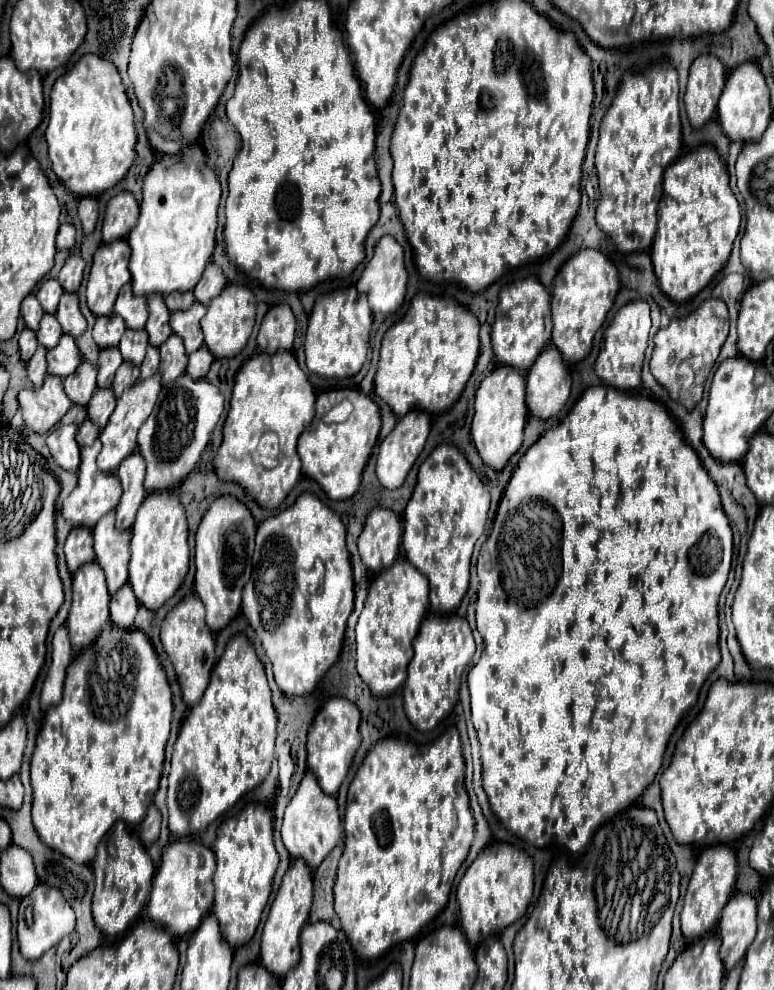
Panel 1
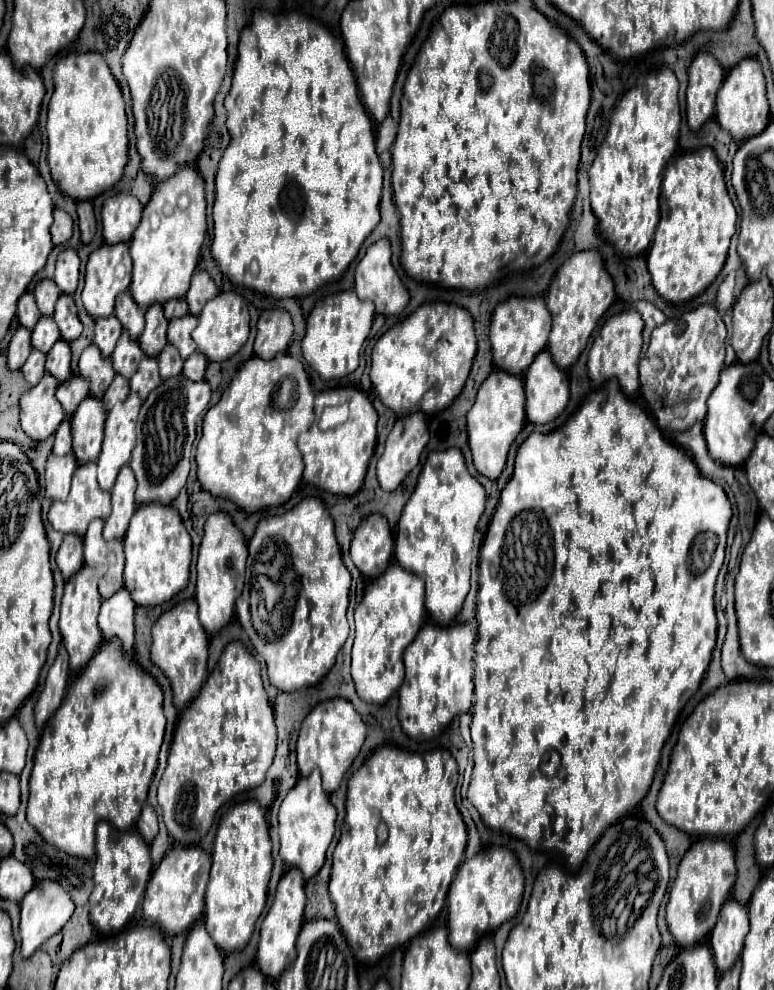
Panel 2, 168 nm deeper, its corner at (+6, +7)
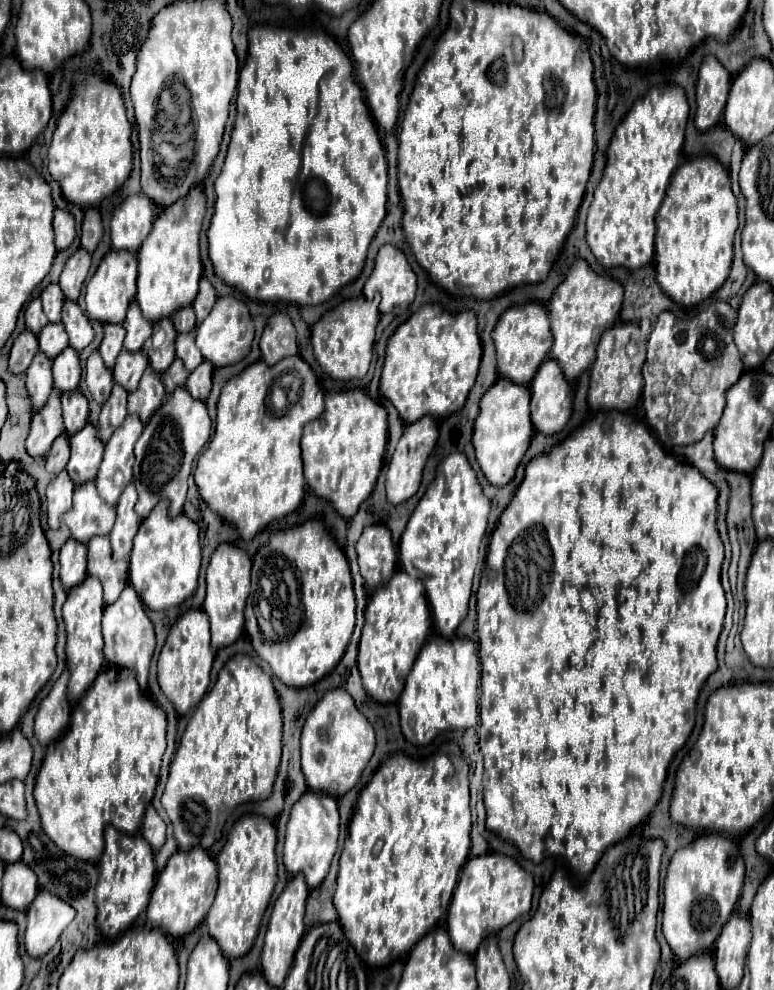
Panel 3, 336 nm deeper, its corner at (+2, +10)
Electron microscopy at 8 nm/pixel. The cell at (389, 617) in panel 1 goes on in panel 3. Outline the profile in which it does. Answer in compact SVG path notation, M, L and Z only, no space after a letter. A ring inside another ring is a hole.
M397 570L393 578L379 586L365 608L365 626L359 642L359 672L365 692L379 704L391 704L399 698L405 678L427 640L433 626L427 594L419 578Z

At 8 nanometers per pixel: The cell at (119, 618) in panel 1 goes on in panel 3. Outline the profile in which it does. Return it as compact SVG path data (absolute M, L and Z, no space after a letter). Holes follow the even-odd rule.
M129 584L117 602L105 606L105 614L103 614L103 640L105 640L105 648L103 648L103 656L107 662L111 662L113 666L127 666L133 668L137 672L137 682L141 686L141 690L147 688L147 672L149 672L149 662L155 650L155 632L153 632L153 624L145 614L143 602L137 596L137 592L133 590L133 586Z

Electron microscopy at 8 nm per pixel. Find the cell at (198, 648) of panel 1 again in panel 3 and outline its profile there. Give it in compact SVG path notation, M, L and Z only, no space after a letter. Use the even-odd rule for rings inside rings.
M193 608L185 612L171 628L165 640L165 646L161 648L159 662L157 662L157 680L169 702L175 706L177 714L185 714L193 710L199 700L207 694L209 680L211 680L211 664L213 664L215 652L211 648L211 636L209 636L209 620L207 614L199 608Z

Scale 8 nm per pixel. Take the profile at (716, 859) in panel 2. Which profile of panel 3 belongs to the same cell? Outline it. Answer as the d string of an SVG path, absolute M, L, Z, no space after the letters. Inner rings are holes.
M705 834L675 852L663 886L663 936L679 960L713 948L723 924L735 912L743 878L743 858L739 846L731 838Z

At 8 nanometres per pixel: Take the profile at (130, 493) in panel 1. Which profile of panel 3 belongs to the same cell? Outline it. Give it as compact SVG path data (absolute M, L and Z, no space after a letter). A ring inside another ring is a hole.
M131 482L117 502L117 520L109 534L113 546L113 558L129 558L129 552L133 548L133 536L137 534L137 528L141 524L141 518L135 512L135 502L137 492L135 484Z

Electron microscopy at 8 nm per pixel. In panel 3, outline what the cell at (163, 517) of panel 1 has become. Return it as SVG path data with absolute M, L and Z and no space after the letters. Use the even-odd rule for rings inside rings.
M167 500L159 502L159 506L155 506L155 510L151 510L151 514L141 522L129 558L129 582L143 604L151 610L165 610L181 604L195 592L199 578L199 528L185 514L171 518L167 506Z

